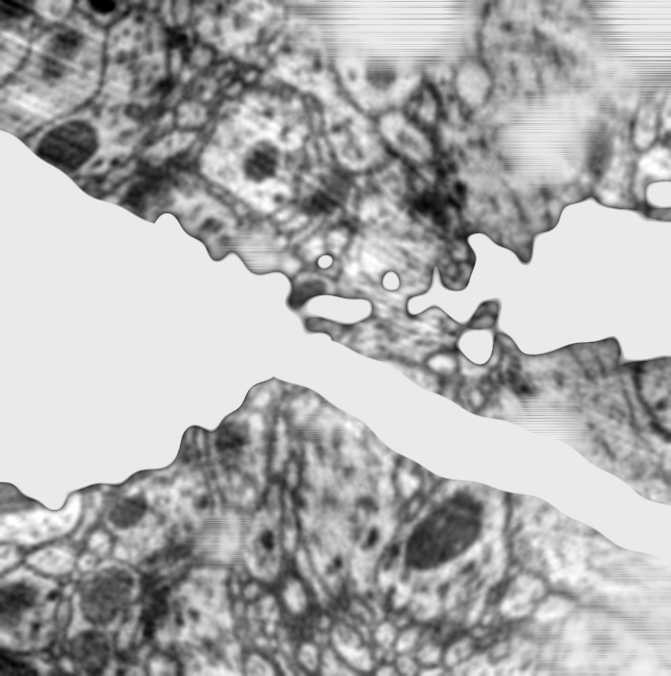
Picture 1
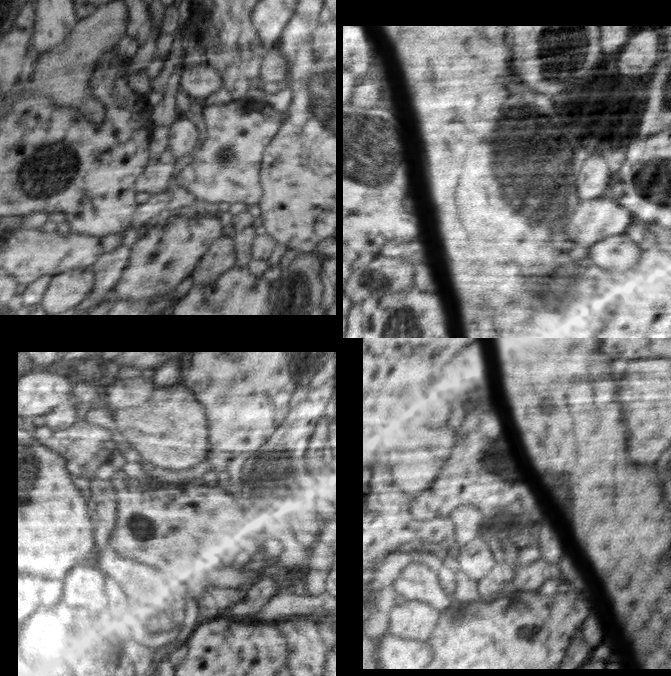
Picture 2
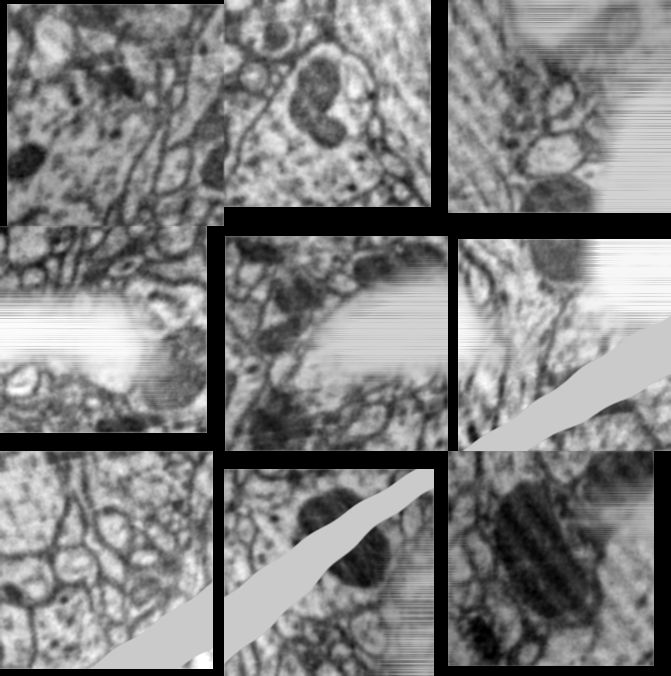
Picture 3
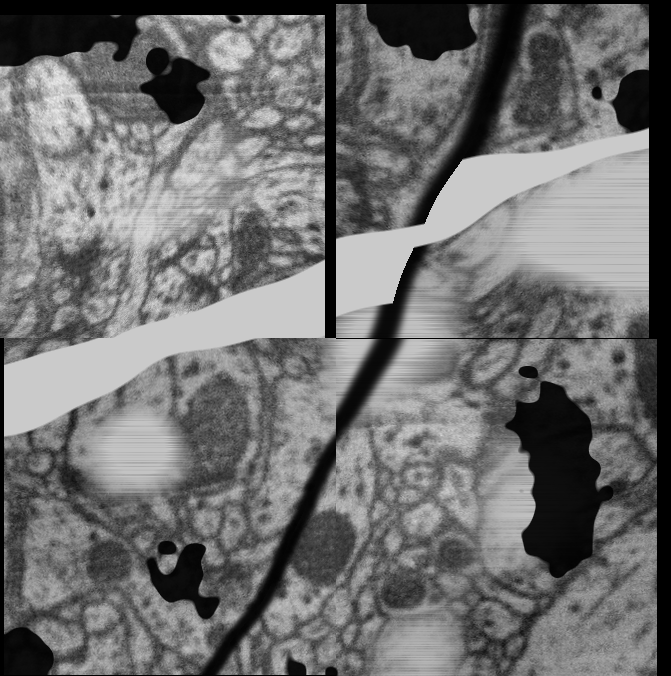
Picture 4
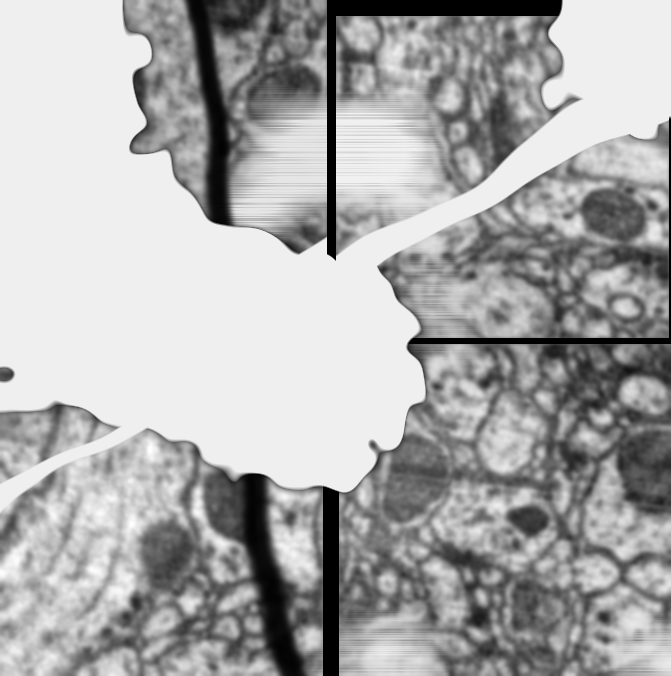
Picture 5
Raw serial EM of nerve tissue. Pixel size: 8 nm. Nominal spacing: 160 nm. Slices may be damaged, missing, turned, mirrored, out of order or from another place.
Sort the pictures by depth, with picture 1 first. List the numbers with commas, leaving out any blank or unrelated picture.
1, 5, 2, 3, 4

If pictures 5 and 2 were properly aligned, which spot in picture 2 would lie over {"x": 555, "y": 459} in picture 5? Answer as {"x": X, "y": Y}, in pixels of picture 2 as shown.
{"x": 118, "y": 460}

